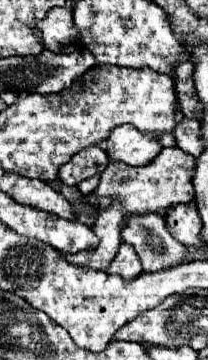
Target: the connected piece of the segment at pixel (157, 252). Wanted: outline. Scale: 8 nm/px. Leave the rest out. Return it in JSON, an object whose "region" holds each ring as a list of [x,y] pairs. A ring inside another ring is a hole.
{"region":[[[156,212],[130,214],[122,226],[122,240],[130,240],[136,254],[142,260],[146,272],[156,272],[160,268],[172,268],[184,262],[184,254],[170,254],[174,246],[164,248],[164,218]]]}

